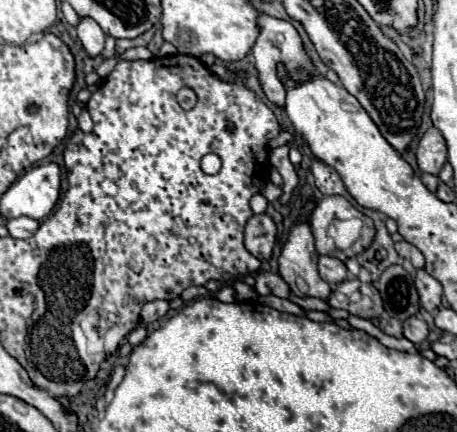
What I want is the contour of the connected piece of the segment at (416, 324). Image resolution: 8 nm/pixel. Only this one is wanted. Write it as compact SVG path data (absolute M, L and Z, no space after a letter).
M410 318L404 322L404 336L408 340L412 340L414 344L420 344L422 340L426 340L428 336L428 326L424 320L416 320L416 318Z

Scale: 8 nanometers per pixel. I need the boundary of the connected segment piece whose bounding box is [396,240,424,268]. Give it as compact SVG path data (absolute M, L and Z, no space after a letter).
M400 240L400 242L396 242L396 252L398 252L402 258L410 260L410 262L414 264L414 268L422 268L422 266L424 266L424 256L420 254L420 250L418 250L416 246Z

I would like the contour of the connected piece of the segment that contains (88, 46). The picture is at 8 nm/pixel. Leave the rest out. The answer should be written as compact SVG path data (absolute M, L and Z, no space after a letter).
M82 18L76 32L78 32L78 38L80 38L86 54L90 58L98 58L104 50L104 40L106 40L106 34L102 32L102 28L92 18Z

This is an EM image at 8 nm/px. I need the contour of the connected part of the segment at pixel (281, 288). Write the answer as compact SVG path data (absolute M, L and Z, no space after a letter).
M260 272L256 276L256 292L260 296L274 294L278 298L288 298L292 294L290 288L288 288L288 284L278 274L272 274L272 272Z

